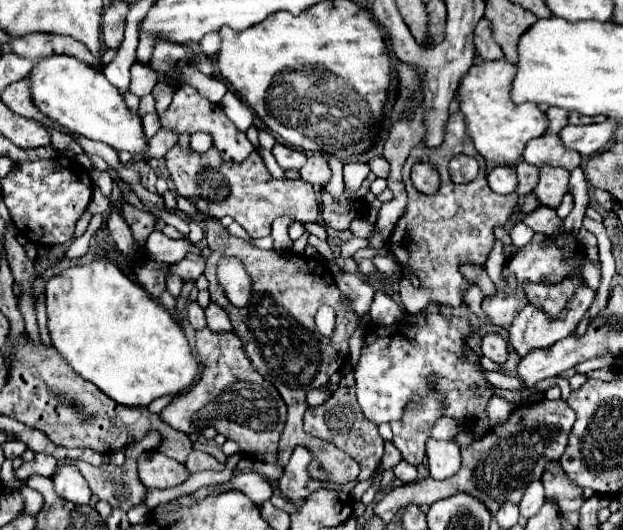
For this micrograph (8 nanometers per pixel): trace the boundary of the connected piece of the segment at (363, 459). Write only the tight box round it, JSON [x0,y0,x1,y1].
[305,372,385,482]

